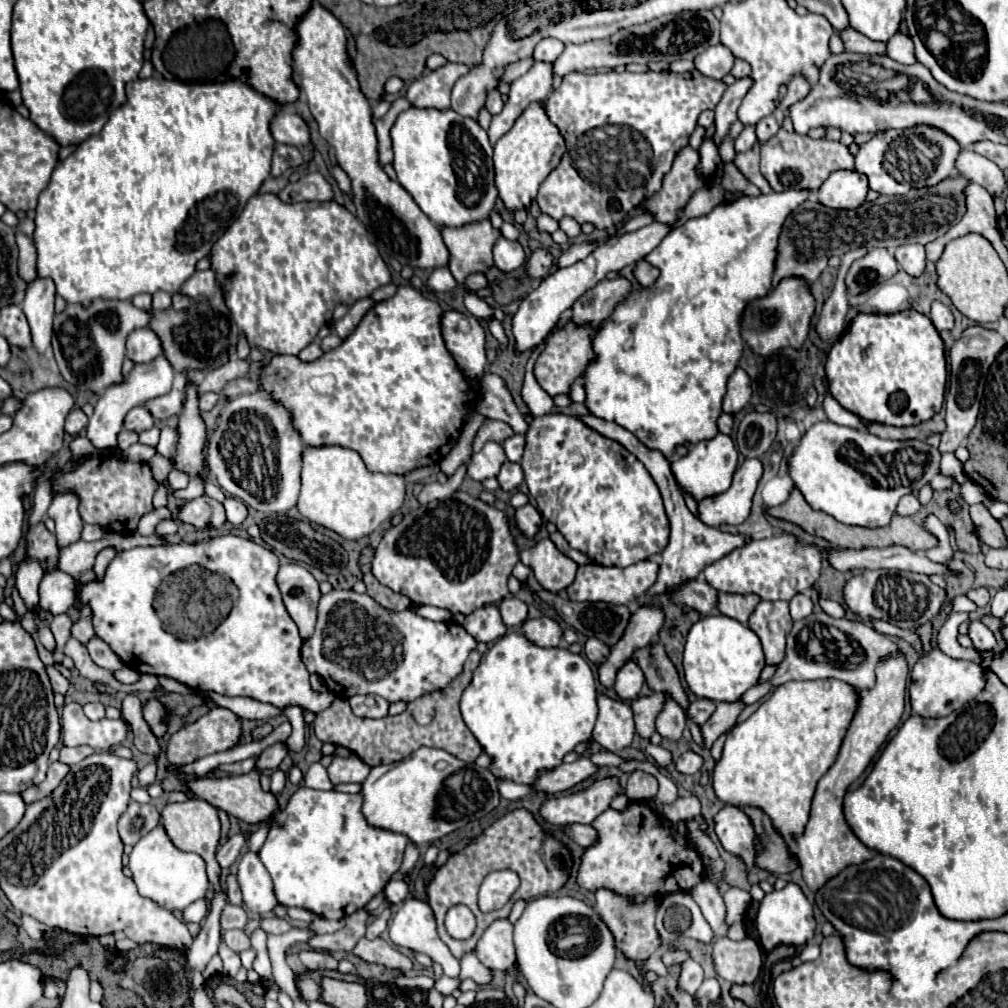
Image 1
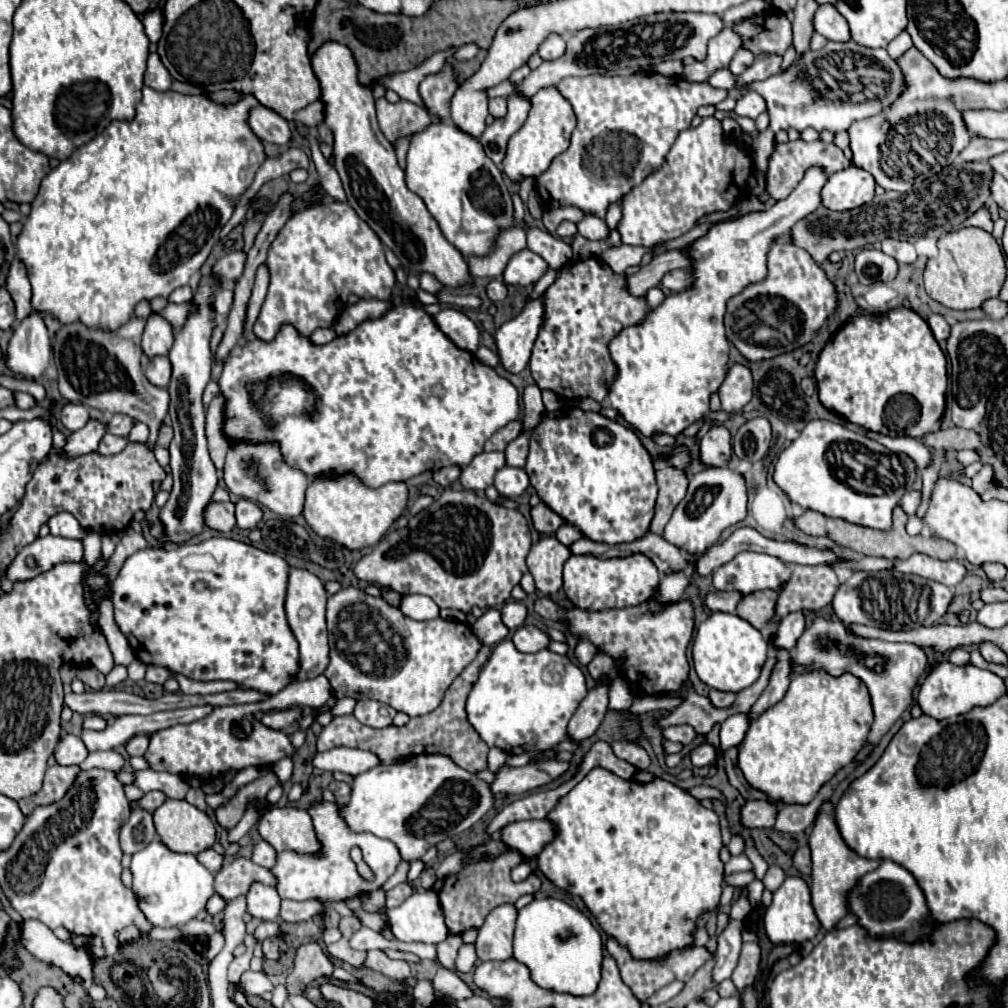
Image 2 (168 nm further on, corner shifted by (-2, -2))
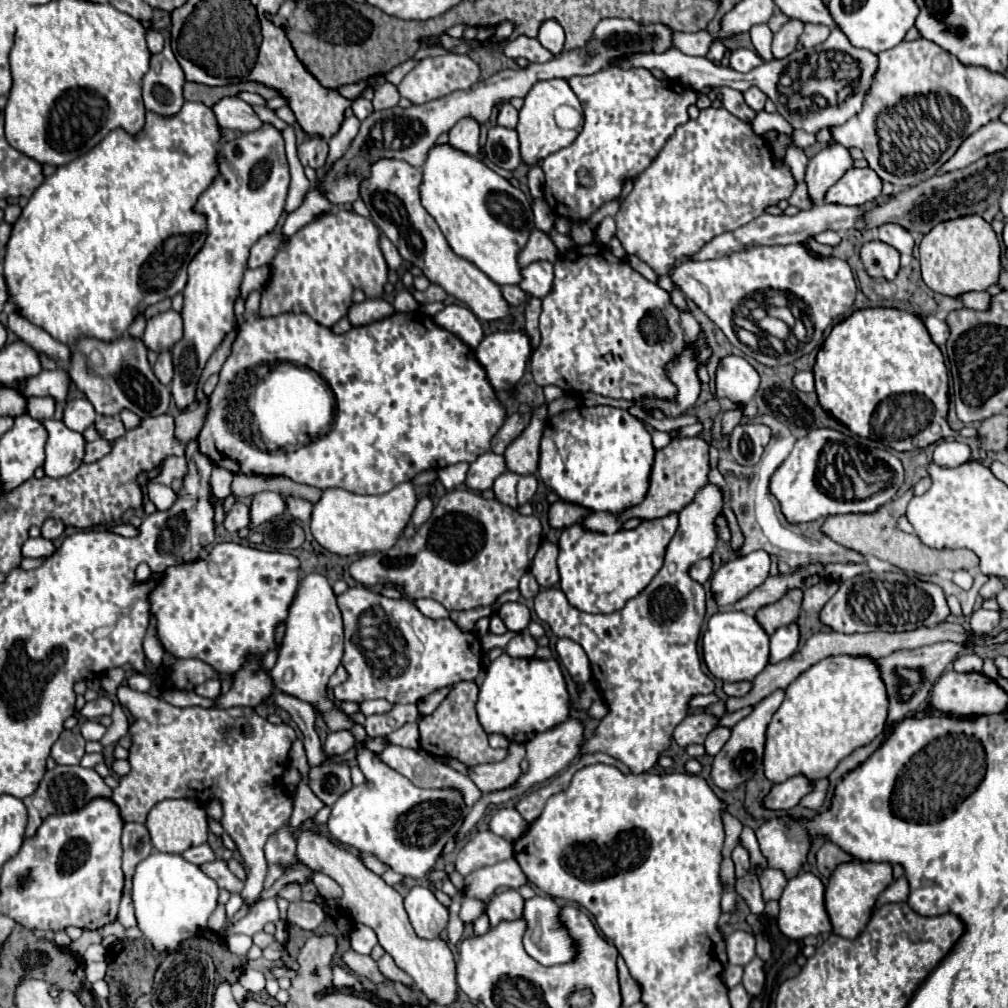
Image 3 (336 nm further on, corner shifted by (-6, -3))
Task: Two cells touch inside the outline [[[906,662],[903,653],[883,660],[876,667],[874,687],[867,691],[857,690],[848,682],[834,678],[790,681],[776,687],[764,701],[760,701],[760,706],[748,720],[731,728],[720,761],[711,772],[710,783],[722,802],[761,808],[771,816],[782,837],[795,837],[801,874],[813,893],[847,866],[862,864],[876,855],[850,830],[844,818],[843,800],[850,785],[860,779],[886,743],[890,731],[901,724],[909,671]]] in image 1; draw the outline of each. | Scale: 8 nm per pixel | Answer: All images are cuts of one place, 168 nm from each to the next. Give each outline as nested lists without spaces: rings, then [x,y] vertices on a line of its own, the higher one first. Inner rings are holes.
[[[903,653],[883,660],[879,667],[876,667],[874,687],[867,691],[857,690],[859,703],[856,715],[848,727],[837,759],[817,784],[804,833],[795,836],[796,855],[801,864],[801,874],[806,886],[813,893],[818,892],[828,880],[835,878],[847,866],[862,864],[876,855],[875,851],[864,846],[850,830],[844,818],[843,800],[850,785],[860,779],[872,758],[886,743],[890,731],[901,724],[909,671],[906,662]]]
[[[834,678],[790,681],[773,689],[764,701],[760,701],[760,706],[748,720],[731,728],[720,761],[711,772],[710,783],[718,798],[727,805],[761,808],[771,816],[782,837],[804,833],[817,784],[837,759],[858,703],[857,688]]]

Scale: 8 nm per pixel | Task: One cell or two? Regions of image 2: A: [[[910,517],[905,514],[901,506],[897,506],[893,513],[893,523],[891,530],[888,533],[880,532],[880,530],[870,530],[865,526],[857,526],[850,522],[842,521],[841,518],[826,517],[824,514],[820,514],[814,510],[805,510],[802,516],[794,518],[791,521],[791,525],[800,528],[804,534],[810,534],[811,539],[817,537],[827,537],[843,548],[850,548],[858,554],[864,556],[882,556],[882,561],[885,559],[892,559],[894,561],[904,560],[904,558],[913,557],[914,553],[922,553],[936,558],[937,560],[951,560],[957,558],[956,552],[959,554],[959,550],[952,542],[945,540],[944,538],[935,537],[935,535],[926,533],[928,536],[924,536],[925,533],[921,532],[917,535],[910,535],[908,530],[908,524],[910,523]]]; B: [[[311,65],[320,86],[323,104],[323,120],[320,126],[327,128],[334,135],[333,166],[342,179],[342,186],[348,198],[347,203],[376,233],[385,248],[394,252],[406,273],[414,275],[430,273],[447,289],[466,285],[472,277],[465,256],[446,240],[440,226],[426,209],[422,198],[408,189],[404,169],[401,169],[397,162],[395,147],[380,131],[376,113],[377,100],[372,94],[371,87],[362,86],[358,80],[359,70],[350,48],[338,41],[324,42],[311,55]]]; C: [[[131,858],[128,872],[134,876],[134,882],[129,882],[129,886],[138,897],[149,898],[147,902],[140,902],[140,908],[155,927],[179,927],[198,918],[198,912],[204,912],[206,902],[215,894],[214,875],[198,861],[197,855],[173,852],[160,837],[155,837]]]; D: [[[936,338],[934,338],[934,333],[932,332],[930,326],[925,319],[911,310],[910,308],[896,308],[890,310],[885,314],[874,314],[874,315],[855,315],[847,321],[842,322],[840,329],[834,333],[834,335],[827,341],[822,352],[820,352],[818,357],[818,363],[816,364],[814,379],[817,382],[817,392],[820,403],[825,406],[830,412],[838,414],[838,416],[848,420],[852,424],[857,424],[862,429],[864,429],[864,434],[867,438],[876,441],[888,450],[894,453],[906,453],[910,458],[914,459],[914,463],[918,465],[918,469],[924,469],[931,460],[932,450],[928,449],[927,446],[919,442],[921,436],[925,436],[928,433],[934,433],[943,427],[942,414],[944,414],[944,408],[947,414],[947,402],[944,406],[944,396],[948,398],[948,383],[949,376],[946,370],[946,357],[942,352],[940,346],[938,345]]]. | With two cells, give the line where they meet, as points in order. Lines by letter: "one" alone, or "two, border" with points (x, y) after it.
A: one
B: one
C: one
D: two, border (864, 430), (870, 429), (874, 432), (891, 436), (908, 436), (918, 439)

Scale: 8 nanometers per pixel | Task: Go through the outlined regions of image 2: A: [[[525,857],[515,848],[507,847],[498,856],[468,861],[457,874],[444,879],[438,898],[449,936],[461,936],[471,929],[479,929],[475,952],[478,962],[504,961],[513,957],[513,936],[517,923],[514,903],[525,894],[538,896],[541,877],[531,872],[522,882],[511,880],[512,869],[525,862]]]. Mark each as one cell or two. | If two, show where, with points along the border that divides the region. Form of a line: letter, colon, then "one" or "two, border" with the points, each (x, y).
A: two, border (513, 905), (511, 903), (497, 905), (485, 917), (479, 929)

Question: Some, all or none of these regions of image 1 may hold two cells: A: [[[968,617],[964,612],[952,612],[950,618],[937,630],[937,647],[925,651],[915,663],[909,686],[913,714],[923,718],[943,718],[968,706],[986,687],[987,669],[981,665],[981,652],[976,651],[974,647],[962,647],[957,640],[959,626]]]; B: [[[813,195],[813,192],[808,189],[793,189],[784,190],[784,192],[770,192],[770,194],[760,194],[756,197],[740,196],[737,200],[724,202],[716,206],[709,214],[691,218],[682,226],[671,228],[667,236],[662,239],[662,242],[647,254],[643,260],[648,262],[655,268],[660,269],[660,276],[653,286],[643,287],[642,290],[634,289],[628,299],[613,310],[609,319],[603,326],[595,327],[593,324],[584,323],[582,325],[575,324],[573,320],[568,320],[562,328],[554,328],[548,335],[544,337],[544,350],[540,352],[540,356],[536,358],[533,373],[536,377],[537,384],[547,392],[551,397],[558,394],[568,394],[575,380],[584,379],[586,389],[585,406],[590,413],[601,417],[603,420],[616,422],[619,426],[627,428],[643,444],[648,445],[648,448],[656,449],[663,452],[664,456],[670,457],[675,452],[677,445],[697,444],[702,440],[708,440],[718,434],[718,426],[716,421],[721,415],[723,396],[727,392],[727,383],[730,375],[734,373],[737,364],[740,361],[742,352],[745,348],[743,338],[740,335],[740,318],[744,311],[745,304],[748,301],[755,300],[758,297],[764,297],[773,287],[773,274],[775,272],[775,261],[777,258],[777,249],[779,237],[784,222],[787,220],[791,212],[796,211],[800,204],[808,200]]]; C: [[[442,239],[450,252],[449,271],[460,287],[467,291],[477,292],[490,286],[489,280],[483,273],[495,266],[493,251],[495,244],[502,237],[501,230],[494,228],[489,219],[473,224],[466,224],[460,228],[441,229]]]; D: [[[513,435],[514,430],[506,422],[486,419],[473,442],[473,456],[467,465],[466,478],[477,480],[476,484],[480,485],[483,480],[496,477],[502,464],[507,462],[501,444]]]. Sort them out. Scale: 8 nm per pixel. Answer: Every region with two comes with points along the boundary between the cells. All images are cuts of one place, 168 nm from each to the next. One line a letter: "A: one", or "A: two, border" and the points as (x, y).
A: two, border (937, 647), (952, 657), (980, 663)
B: two, border (597, 327), (591, 339), (591, 348), (596, 358), (584, 370), (583, 378)
C: two, border (482, 273), (473, 272), (470, 274), (464, 283), (465, 288)
D: two, border (500, 445), (495, 441), (489, 440), (478, 451), (473, 453)

